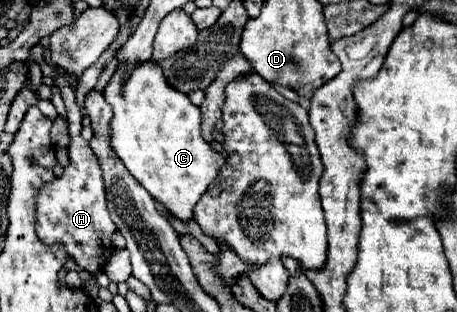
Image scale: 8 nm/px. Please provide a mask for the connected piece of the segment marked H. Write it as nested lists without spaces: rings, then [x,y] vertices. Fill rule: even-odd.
[[[70,73],[54,79],[54,83],[62,91],[62,97],[64,97],[64,103],[68,109],[70,165],[64,167],[64,173],[60,177],[56,177],[52,183],[46,183],[40,189],[40,195],[36,201],[36,223],[38,223],[36,231],[44,243],[64,243],[66,253],[70,257],[74,257],[82,269],[94,273],[102,265],[106,265],[108,257],[114,251],[114,247],[110,243],[110,235],[116,231],[116,225],[110,219],[110,211],[106,207],[106,191],[104,191],[104,181],[100,175],[100,163],[96,163],[92,149],[80,137],[82,111],[76,105],[70,81],[72,81]]]

